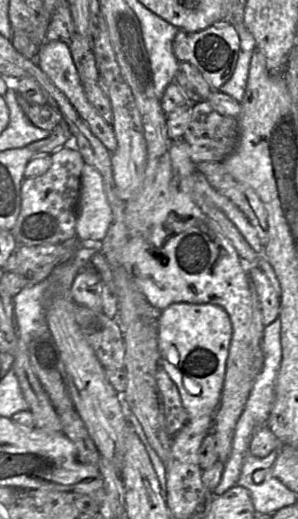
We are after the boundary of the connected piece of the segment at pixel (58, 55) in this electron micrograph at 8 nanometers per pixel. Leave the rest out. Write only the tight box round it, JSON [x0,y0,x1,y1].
[34,41,117,151]

